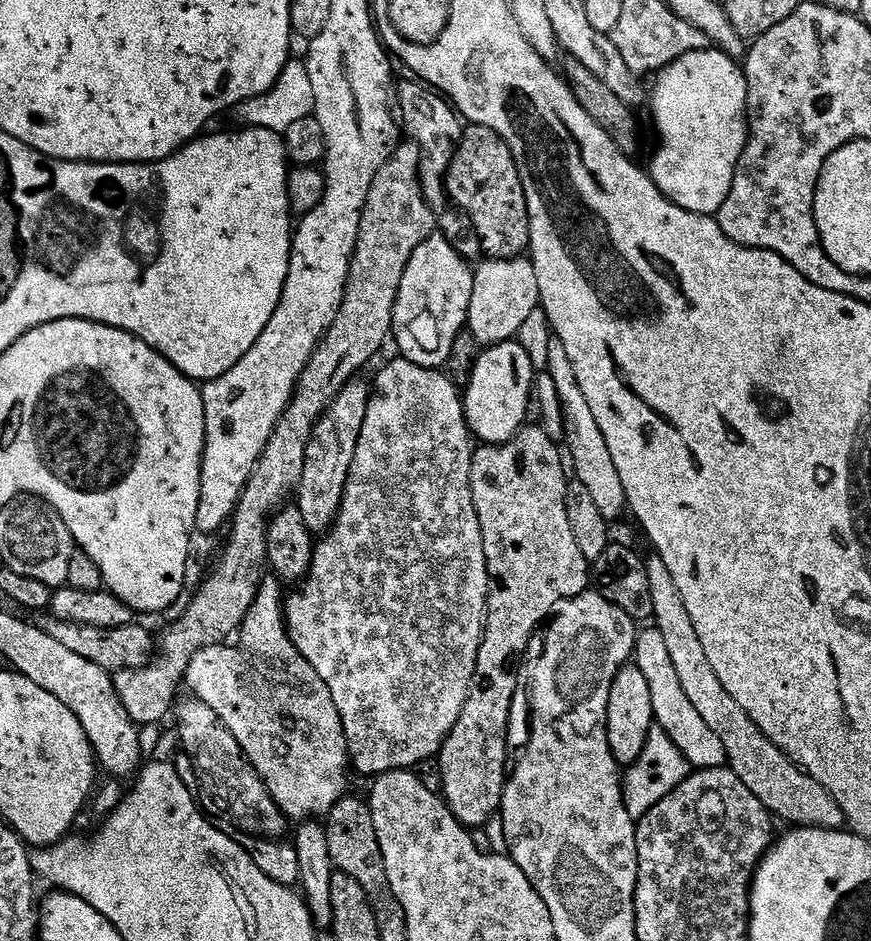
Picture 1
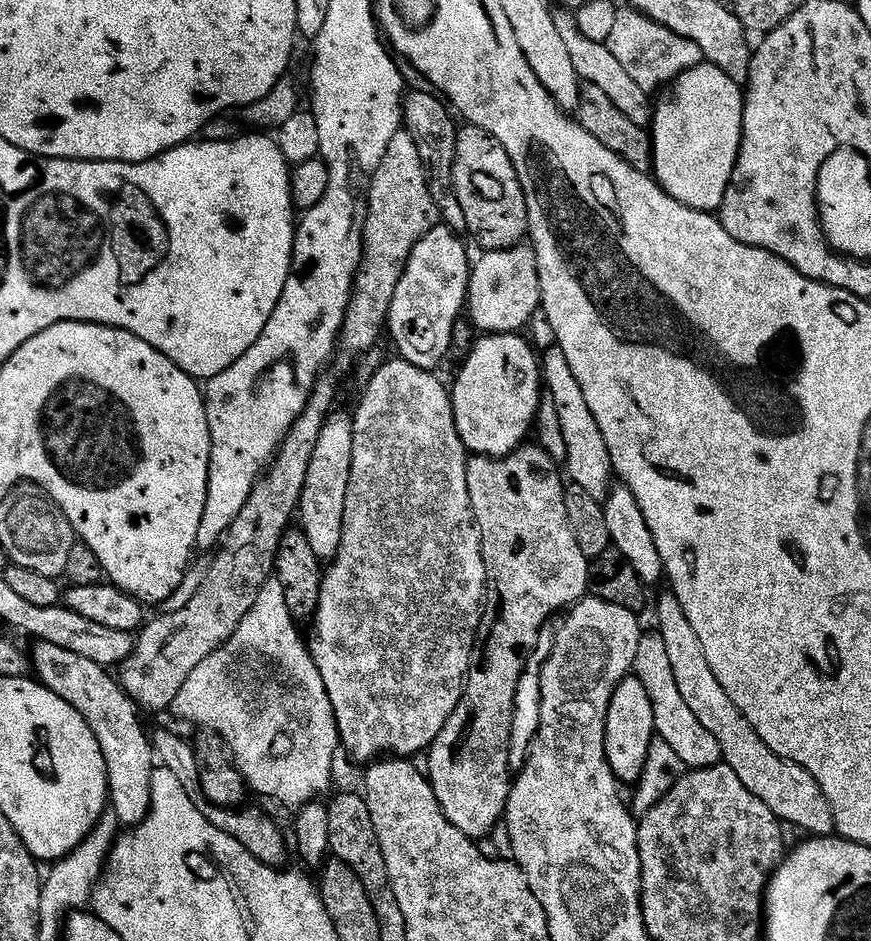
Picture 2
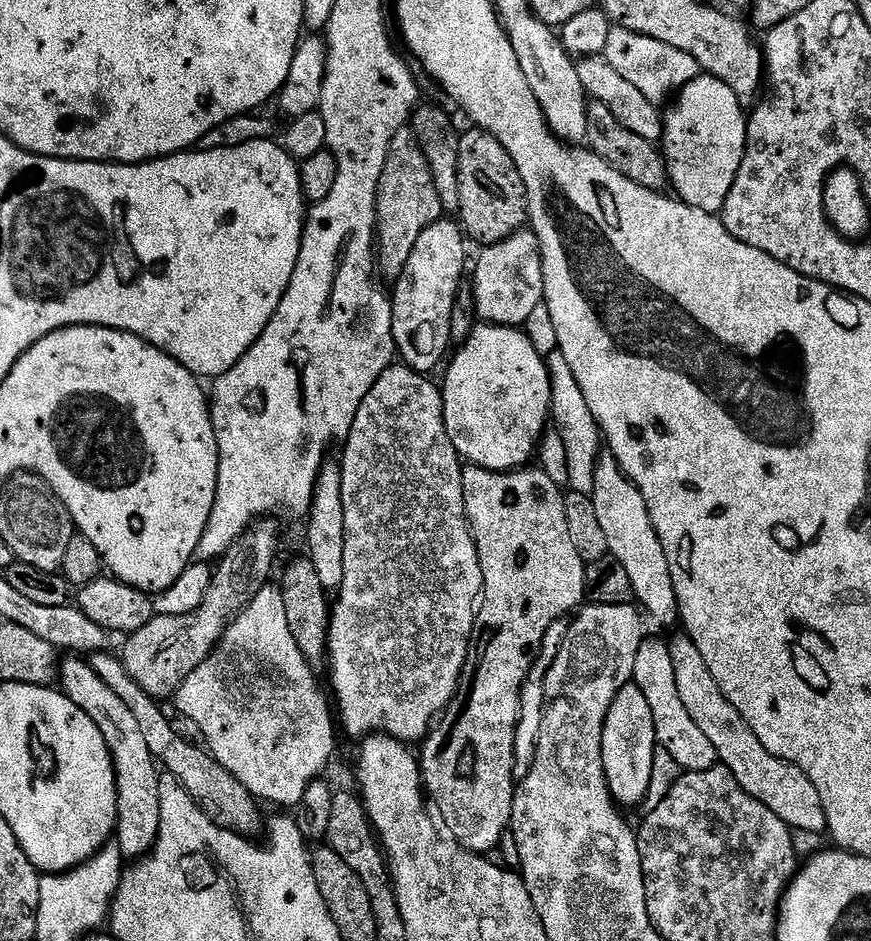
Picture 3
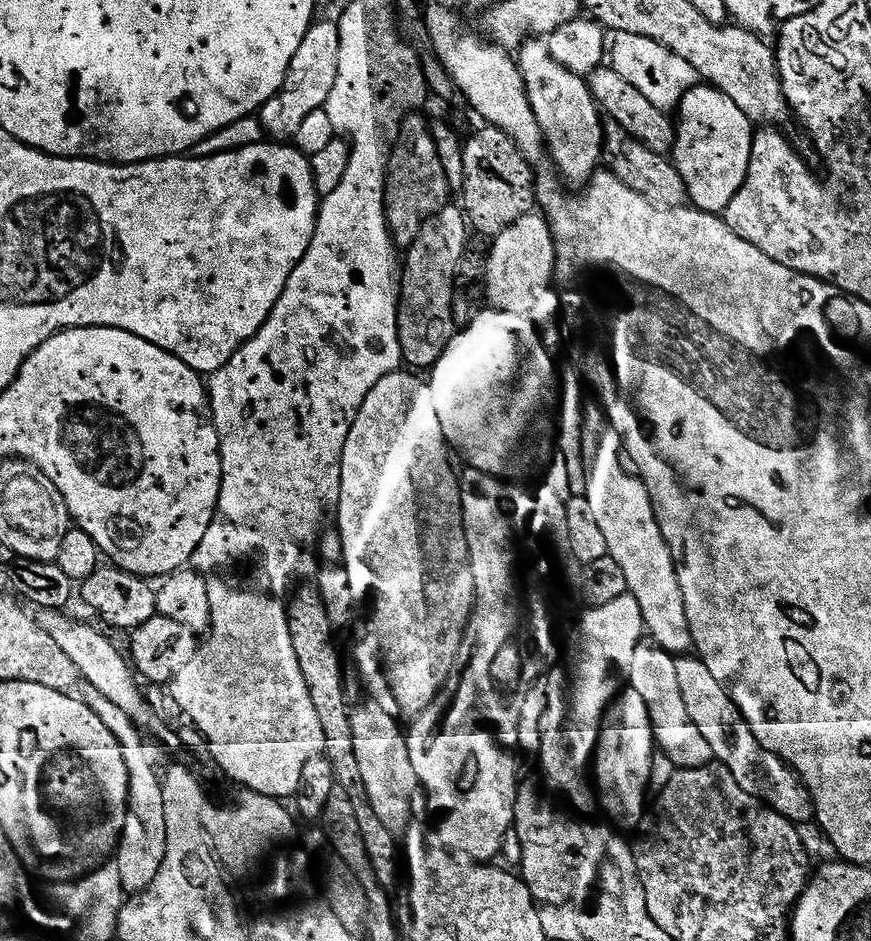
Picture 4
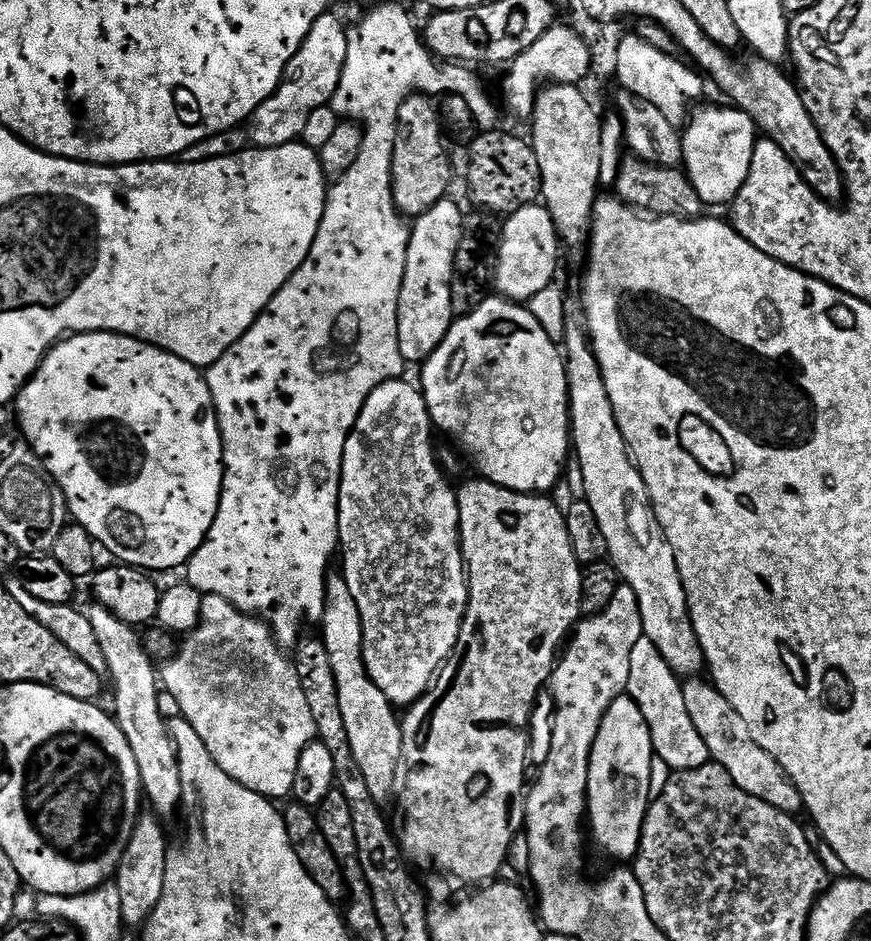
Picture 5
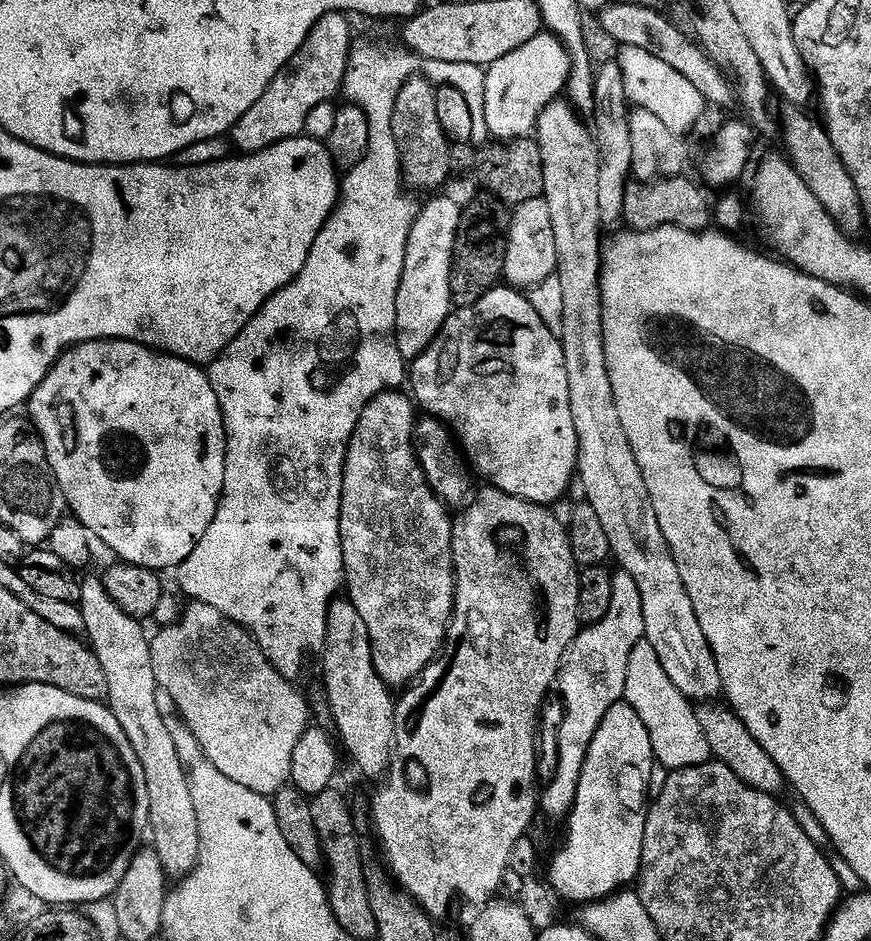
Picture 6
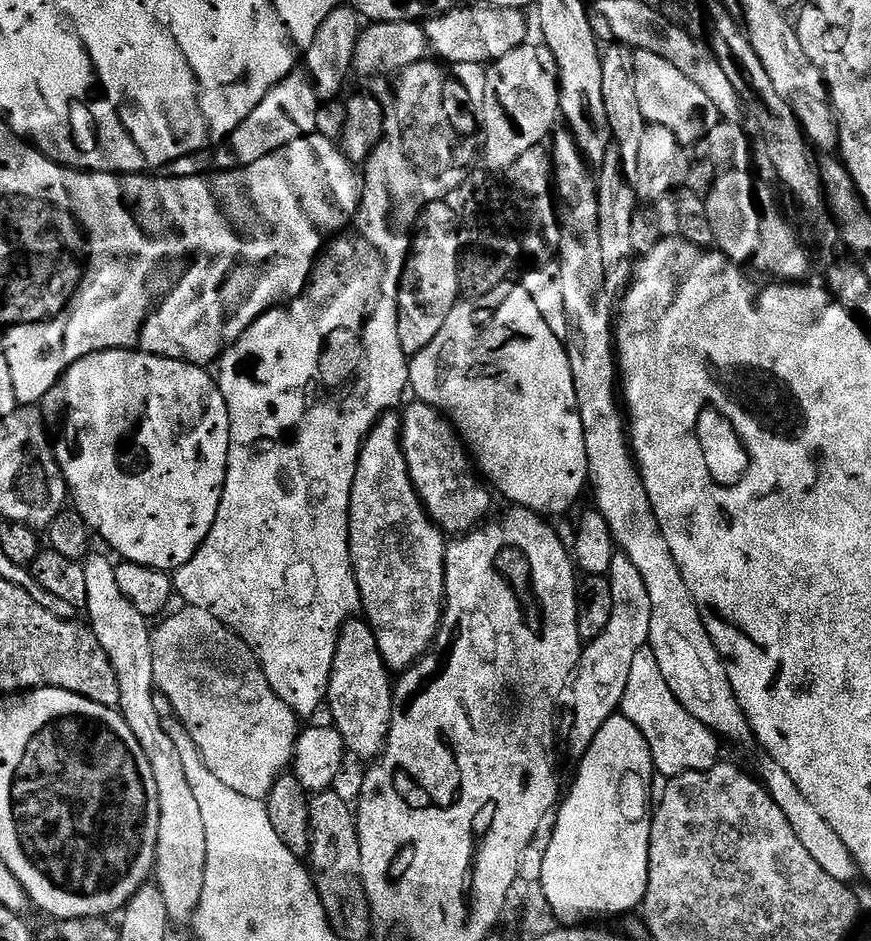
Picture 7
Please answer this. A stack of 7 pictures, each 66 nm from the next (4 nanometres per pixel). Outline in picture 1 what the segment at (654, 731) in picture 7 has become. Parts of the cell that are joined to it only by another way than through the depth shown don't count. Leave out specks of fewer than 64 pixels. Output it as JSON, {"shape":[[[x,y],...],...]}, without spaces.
{"shape":[[[654,626],[639,633],[636,638],[636,651],[634,663],[638,670],[642,670],[646,683],[650,686],[650,702],[654,706],[654,721],[666,734],[670,734],[670,742],[682,750],[682,754],[688,760],[693,769],[723,768],[728,763],[726,746],[722,746],[722,738],[706,726],[705,720],[699,716],[698,710],[686,698],[682,690],[682,682],[678,682],[678,674],[674,671],[674,661],[666,647],[666,638],[662,638],[660,631]]]}

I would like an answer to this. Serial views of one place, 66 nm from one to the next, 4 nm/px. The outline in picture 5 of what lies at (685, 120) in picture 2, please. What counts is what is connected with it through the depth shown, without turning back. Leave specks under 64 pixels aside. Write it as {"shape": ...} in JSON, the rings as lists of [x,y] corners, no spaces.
{"shape":[[[700,108],[691,113],[682,132],[684,142],[683,171],[698,190],[698,198],[706,206],[731,205],[750,174],[754,146],[758,139],[756,124],[741,108]]]}

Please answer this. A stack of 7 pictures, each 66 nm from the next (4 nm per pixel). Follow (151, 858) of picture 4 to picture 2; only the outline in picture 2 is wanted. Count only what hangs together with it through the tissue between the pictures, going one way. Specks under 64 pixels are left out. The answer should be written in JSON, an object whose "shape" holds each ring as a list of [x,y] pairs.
{"shape":[[[36,642],[31,646],[30,668],[35,679],[58,694],[62,702],[70,702],[70,706],[86,718],[90,730],[94,730],[94,738],[98,738],[102,746],[102,758],[106,758],[108,799],[121,825],[142,823],[152,805],[154,749],[149,733],[144,733],[140,725],[141,709],[124,693],[119,679],[109,669],[98,666],[98,662],[90,662],[82,658],[82,654],[62,650],[62,646],[50,642]]]}

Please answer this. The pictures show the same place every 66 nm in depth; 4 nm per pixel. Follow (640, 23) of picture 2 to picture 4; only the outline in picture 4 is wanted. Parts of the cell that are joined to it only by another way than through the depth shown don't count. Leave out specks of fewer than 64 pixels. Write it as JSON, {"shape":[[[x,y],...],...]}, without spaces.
{"shape":[[[625,32],[615,33],[611,37],[610,66],[615,72],[622,74],[622,78],[626,78],[626,82],[630,82],[630,86],[638,89],[647,100],[654,102],[658,110],[669,114],[675,113],[684,95],[701,83],[699,74],[690,70],[686,58],[675,56],[666,46],[650,38]]]}

